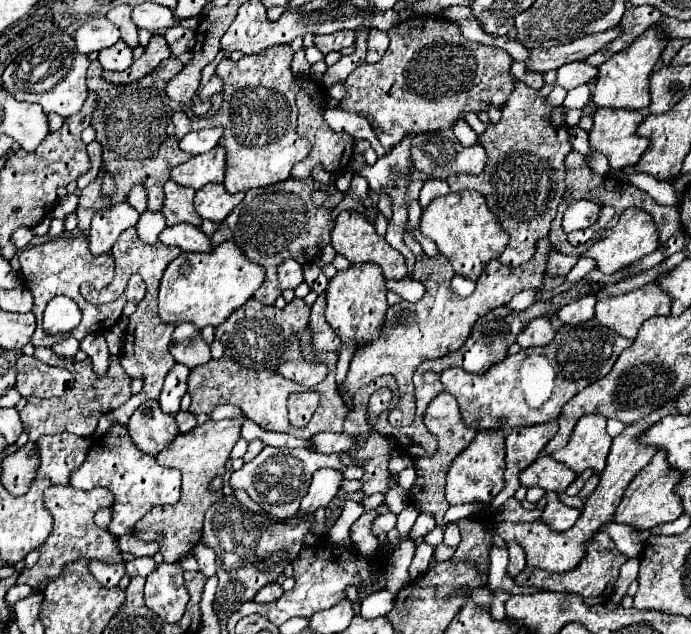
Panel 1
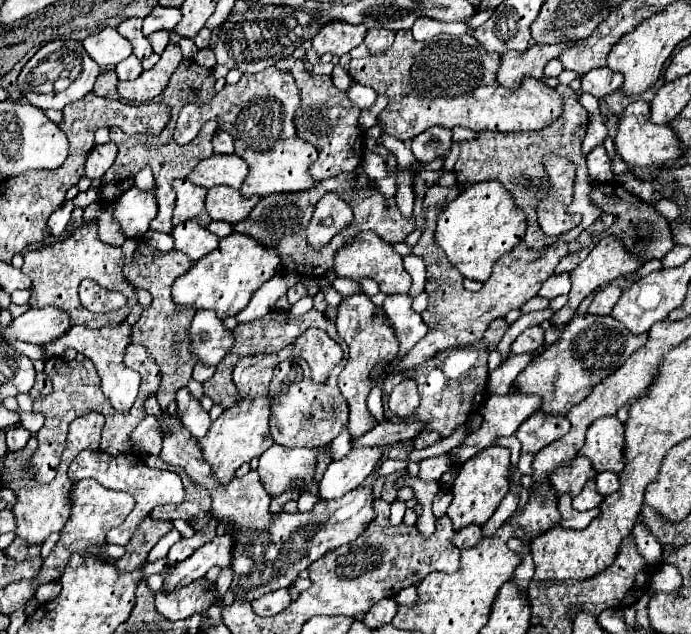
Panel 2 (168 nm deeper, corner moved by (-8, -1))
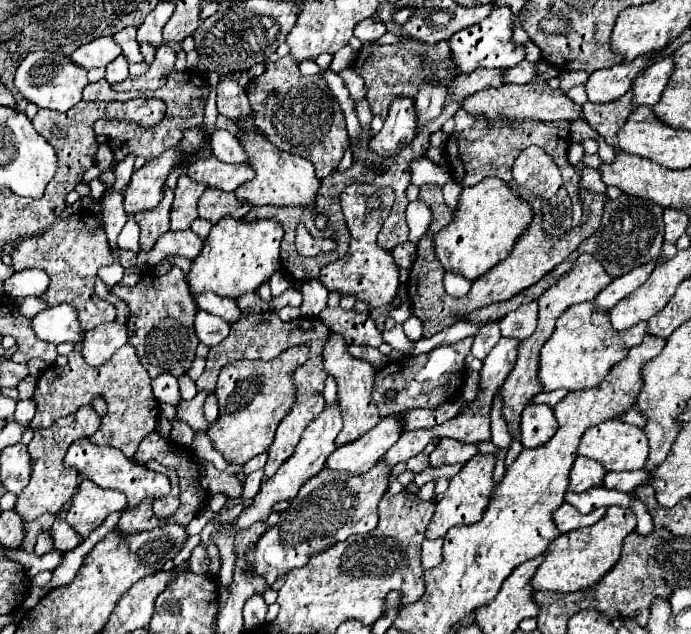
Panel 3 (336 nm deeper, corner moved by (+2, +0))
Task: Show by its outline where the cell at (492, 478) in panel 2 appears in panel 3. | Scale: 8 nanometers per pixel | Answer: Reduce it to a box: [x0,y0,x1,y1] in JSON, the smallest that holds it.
[425,453,495,539]

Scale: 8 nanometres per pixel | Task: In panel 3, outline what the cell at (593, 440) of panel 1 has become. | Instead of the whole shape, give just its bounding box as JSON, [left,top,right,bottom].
[577,419,649,471]

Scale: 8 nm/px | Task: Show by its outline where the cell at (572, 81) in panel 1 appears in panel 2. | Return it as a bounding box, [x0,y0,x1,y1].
[581,68,623,100]

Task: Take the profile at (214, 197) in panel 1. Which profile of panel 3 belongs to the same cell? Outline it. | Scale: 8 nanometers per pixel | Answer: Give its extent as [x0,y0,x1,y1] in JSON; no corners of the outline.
[199,187,251,223]

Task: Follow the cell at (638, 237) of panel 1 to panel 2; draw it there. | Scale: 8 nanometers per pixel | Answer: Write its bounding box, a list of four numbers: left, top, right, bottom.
[549,236,641,328]

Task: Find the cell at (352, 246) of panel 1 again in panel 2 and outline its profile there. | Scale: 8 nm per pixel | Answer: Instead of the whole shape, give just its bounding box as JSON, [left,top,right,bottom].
[333,236,411,294]

